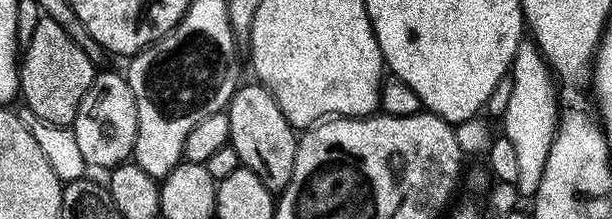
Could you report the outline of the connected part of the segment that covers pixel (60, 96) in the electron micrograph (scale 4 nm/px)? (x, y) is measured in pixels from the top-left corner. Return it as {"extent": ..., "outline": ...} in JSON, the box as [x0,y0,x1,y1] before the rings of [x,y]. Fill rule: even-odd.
{"extent":[20,17,98,127],"outline":[[[43,17],[20,64],[20,92],[31,112],[42,122],[73,127],[81,104],[98,75],[96,64],[52,18]]]}

